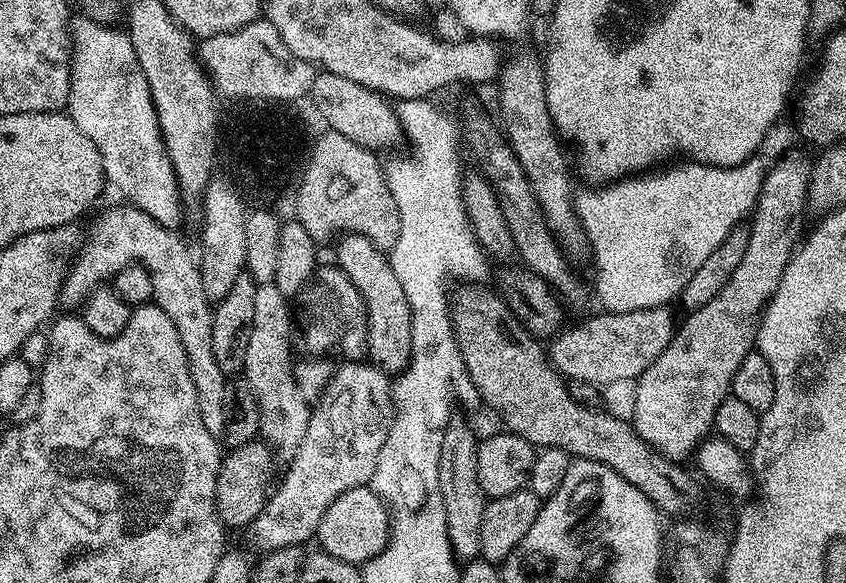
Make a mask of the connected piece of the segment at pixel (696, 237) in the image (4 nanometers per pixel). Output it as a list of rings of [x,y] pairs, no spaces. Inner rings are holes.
[[[753,158],[733,168],[676,162],[663,170],[649,170],[600,187],[584,186],[581,192],[579,189],[574,196],[576,216],[590,252],[592,248],[599,307],[605,312],[634,312],[671,305],[686,282],[694,278],[698,266],[722,246],[725,238],[743,221],[740,219],[743,216],[745,219],[756,207],[762,179],[758,161]]]

